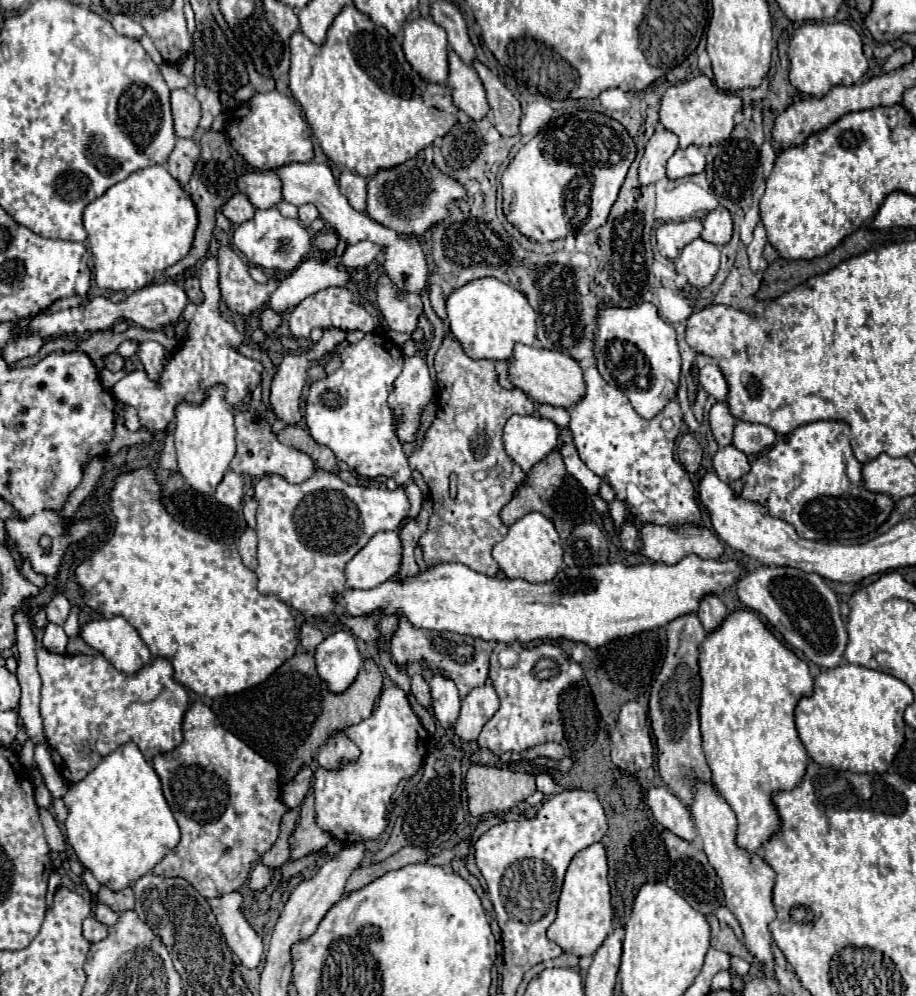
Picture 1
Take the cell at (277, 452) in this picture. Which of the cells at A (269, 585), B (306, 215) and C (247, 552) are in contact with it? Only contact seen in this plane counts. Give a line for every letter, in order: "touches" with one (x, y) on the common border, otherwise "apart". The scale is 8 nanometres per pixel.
A: touches (286, 478)
B: apart
C: apart

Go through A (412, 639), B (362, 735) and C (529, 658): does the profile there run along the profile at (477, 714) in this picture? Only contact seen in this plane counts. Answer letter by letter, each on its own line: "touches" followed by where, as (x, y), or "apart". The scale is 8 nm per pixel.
A: touches (474, 688)
B: apart
C: touches (496, 710)

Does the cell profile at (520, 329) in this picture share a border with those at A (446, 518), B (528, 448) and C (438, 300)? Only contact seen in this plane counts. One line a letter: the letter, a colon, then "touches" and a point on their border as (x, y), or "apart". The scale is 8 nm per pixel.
A: touches (466, 353)
B: apart
C: touches (445, 309)

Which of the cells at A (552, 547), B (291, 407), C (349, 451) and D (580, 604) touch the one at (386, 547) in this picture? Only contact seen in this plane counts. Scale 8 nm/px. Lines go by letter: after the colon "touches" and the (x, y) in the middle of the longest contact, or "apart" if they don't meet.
A: apart
B: apart
C: apart
D: touches (371, 587)

